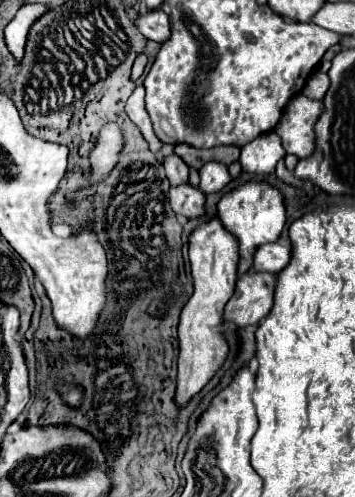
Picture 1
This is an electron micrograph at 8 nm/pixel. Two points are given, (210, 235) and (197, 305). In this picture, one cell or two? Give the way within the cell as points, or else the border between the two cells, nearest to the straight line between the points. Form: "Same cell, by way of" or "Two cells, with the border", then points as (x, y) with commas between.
Same cell, by way of (218, 262), (207, 301)

